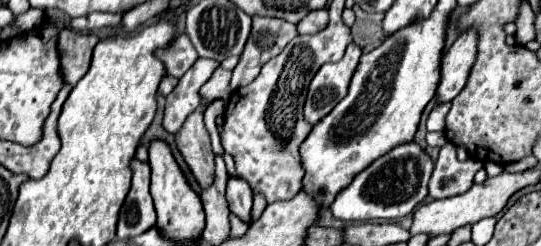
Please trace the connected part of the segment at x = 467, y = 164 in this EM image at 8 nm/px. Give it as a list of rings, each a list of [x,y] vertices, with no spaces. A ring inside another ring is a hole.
[[[449,142],[441,148],[439,158],[435,162],[433,176],[429,180],[429,196],[435,198],[451,198],[463,194],[471,188],[473,176],[483,168],[483,162],[467,158],[465,162],[457,160],[455,146]]]

